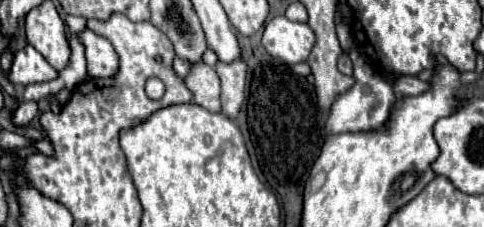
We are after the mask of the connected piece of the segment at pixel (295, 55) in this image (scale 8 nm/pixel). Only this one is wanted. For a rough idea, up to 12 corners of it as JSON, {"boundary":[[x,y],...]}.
{"boundary":[[273,18],[263,46],[285,64],[305,62],[315,44],[307,22]]}

